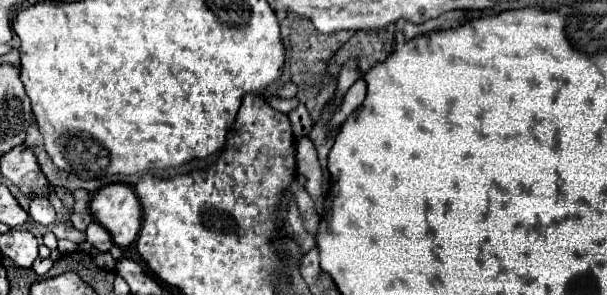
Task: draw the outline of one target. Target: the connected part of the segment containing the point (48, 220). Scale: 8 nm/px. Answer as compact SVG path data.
M32 197L32 203L30 203L30 217L32 221L40 223L40 225L52 225L56 223L56 211L52 207L52 203L48 201L48 197Z

